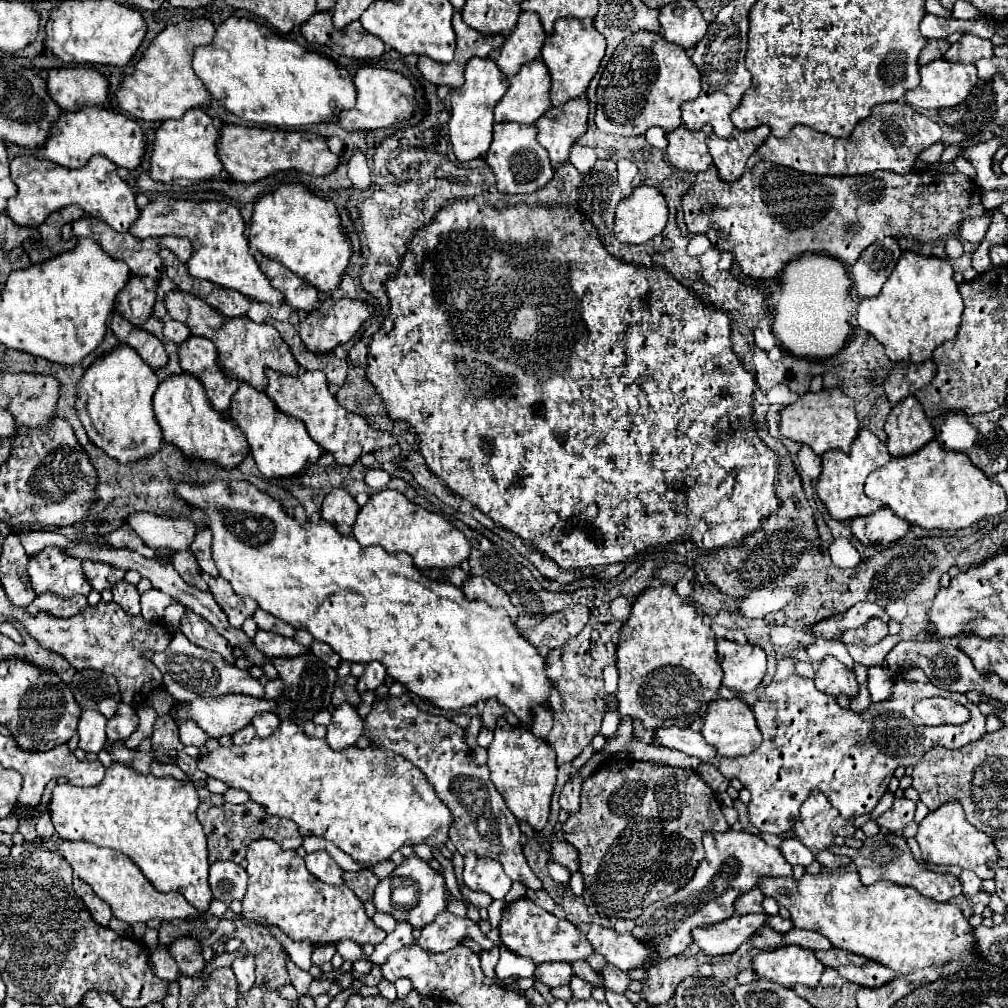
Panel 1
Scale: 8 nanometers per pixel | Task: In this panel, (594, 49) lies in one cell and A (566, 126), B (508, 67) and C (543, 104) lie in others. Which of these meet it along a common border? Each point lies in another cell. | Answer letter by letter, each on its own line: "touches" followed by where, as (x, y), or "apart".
A: touches (569, 100)
B: touches (542, 46)
C: touches (551, 80)

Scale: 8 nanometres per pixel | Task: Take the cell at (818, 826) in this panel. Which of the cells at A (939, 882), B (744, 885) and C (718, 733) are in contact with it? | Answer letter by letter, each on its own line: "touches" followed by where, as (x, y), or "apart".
A: touches (839, 854)
B: apart
C: apart

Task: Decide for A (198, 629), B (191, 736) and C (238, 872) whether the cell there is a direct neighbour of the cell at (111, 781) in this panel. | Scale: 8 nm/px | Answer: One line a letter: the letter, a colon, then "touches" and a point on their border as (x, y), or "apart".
A: apart
B: apart
C: touches (208, 882)

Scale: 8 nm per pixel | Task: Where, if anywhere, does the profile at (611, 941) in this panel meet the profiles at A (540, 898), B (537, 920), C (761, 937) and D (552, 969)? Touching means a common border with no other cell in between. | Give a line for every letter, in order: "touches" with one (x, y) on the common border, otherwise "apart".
A: apart
B: touches (589, 942)
C: apart
D: apart

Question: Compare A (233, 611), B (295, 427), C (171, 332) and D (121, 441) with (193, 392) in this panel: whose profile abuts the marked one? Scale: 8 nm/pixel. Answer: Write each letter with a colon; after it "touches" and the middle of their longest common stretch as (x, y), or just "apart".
A: apart
B: touches (240, 430)
C: apart
D: touches (154, 413)

